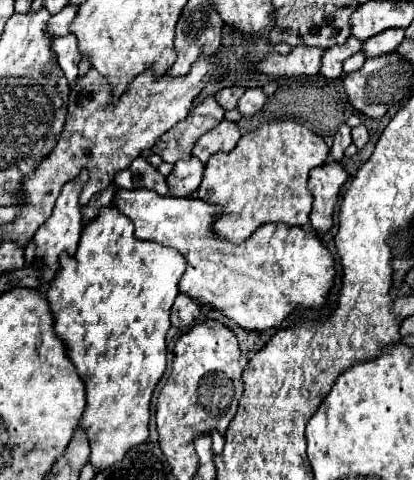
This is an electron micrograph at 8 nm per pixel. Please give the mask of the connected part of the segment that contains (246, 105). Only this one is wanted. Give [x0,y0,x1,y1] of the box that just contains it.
[237,87,267,115]

